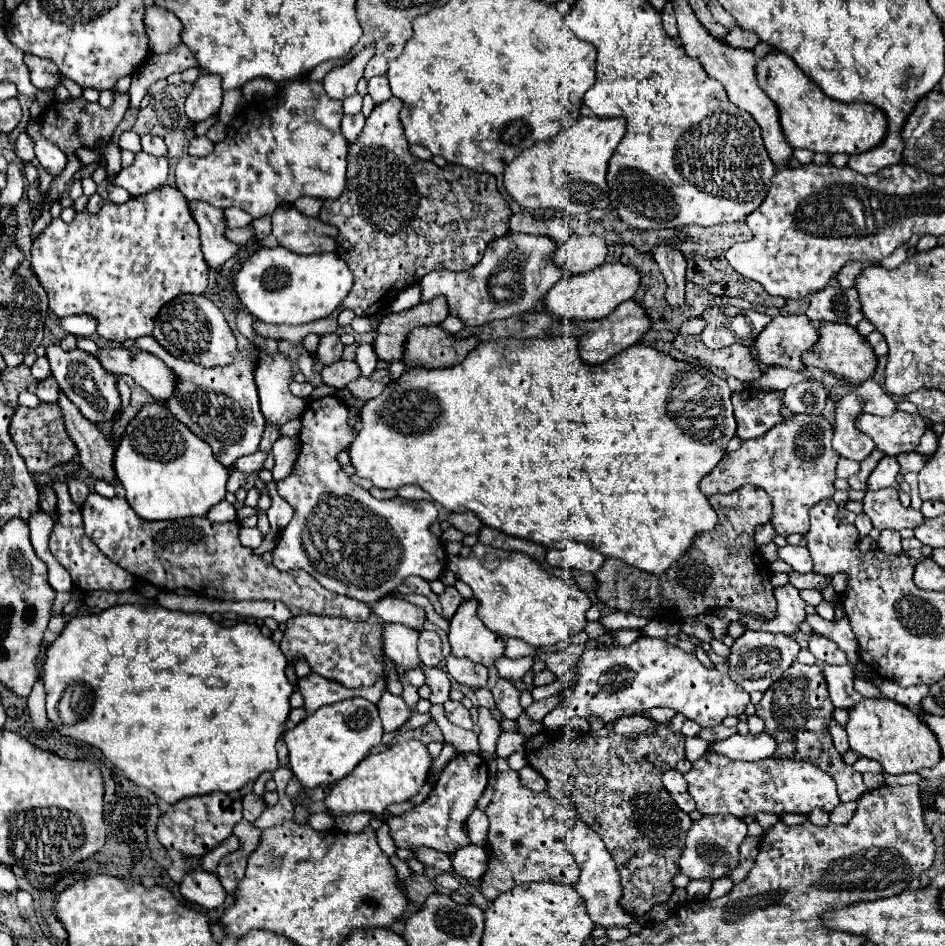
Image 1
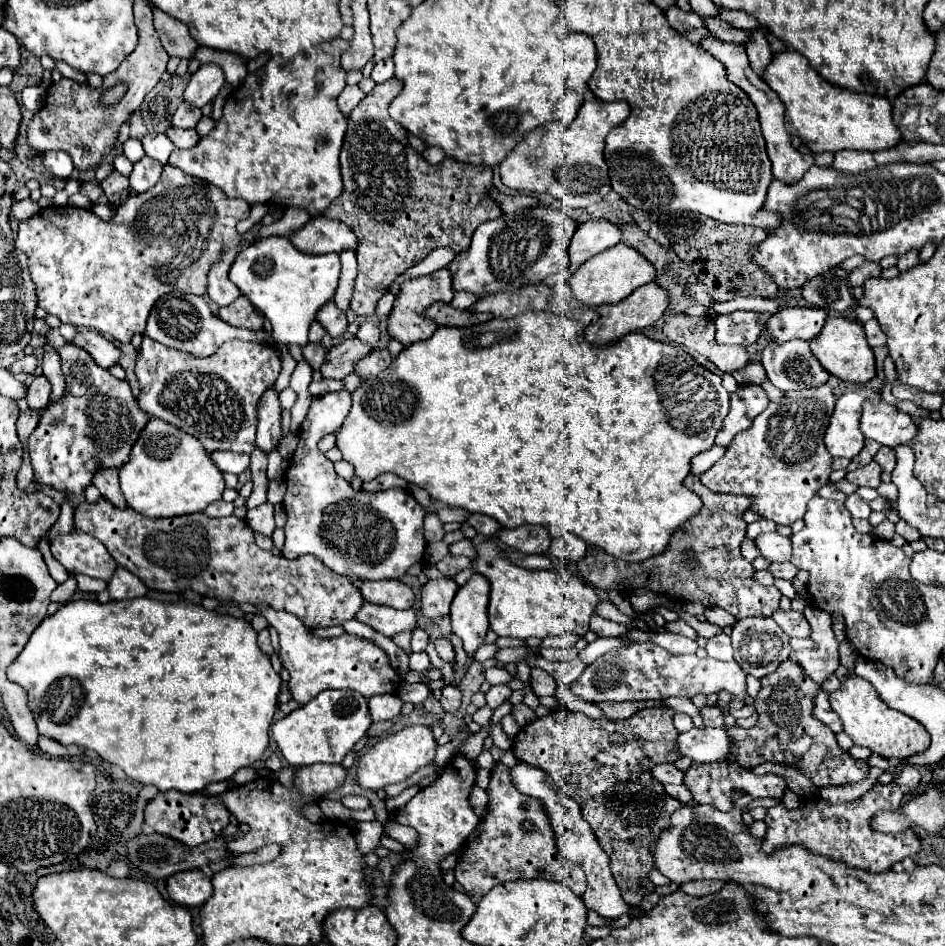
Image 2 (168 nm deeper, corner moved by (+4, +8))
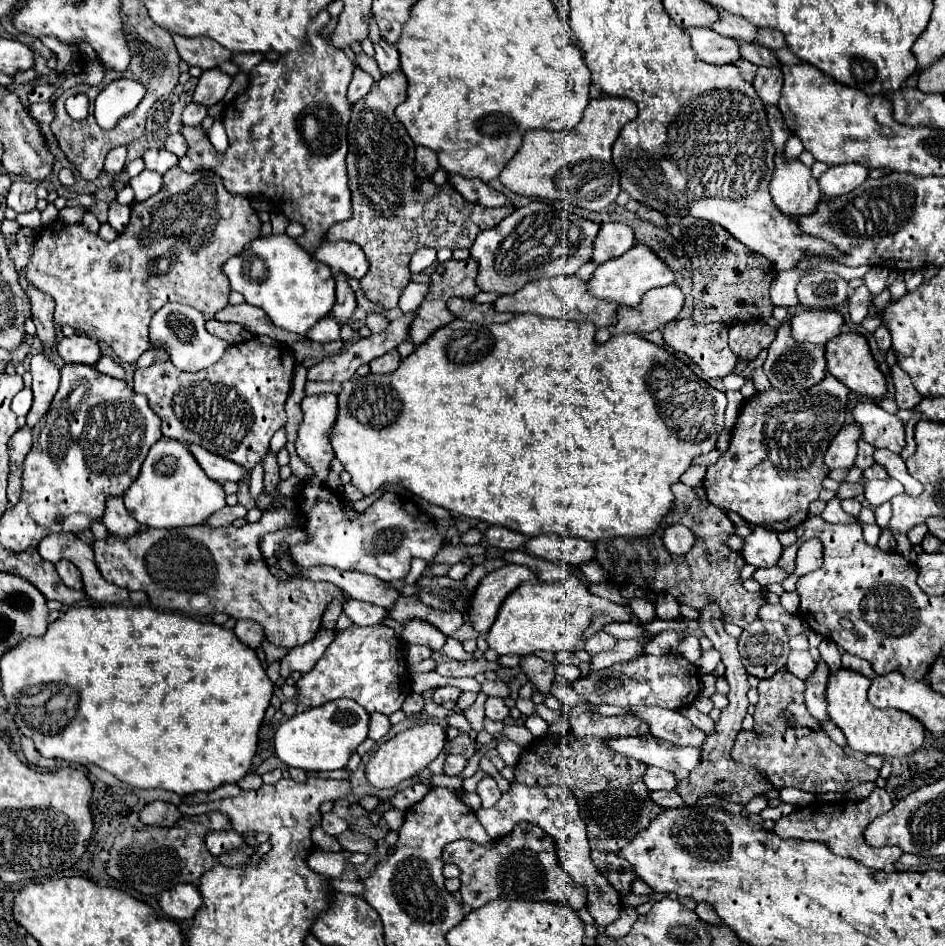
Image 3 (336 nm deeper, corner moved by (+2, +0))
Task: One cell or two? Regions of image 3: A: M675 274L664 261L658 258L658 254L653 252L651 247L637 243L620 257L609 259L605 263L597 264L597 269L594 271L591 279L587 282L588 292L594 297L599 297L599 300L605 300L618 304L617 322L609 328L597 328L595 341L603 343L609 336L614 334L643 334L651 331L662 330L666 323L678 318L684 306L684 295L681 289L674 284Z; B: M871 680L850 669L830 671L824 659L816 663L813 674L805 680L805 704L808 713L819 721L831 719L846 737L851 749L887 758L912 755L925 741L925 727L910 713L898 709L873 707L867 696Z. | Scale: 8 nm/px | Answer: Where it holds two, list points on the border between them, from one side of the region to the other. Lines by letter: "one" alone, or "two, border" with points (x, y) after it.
A: two, border (673, 284), (651, 288), (639, 303), (634, 306), (619, 306)
B: two, border (830, 671), (824, 691), (825, 711), (828, 717)

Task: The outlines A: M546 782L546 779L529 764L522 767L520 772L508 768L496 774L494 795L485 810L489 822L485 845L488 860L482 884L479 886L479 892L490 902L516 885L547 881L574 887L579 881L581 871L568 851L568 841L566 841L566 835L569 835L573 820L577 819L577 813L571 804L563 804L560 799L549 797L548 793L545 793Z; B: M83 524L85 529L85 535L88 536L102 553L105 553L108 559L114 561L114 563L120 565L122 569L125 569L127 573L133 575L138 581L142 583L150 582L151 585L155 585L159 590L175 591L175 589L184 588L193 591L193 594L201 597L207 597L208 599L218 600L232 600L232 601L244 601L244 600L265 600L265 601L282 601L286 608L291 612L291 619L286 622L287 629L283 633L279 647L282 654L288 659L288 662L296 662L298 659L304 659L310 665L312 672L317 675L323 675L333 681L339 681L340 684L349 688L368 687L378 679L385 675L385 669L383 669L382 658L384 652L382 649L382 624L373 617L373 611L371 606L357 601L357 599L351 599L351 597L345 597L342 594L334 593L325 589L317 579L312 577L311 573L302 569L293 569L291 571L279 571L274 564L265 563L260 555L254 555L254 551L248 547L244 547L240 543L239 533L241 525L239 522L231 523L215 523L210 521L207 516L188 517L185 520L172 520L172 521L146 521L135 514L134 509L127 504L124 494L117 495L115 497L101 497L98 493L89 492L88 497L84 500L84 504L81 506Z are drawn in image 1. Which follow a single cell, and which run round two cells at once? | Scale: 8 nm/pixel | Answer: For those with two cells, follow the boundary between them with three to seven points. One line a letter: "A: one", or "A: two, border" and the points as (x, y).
A: two, border (519, 772), (518, 777), (523, 784), (535, 792), (544, 792)
B: two, border (291, 616), (318, 614), (340, 616), (353, 621), (372, 618)

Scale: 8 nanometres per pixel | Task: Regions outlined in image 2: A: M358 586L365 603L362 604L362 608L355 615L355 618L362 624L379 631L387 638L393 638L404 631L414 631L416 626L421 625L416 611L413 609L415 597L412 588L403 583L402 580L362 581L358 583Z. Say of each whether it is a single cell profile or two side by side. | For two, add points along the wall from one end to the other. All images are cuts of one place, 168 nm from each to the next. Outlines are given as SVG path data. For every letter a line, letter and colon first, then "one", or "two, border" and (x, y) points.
A: two, border (365, 602), (398, 609), (412, 608)

